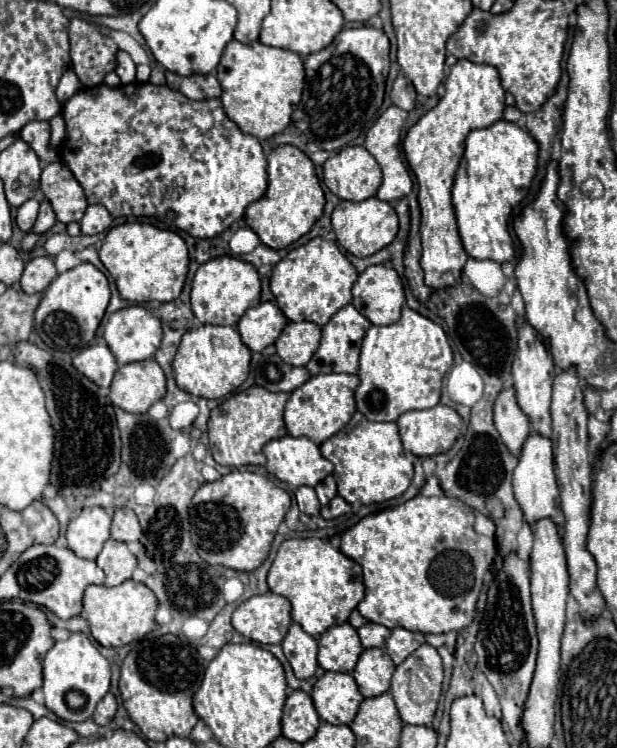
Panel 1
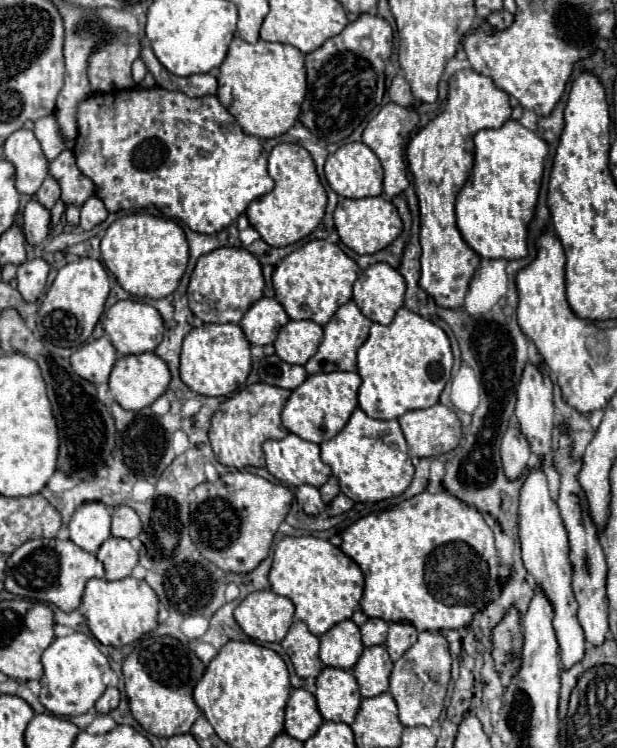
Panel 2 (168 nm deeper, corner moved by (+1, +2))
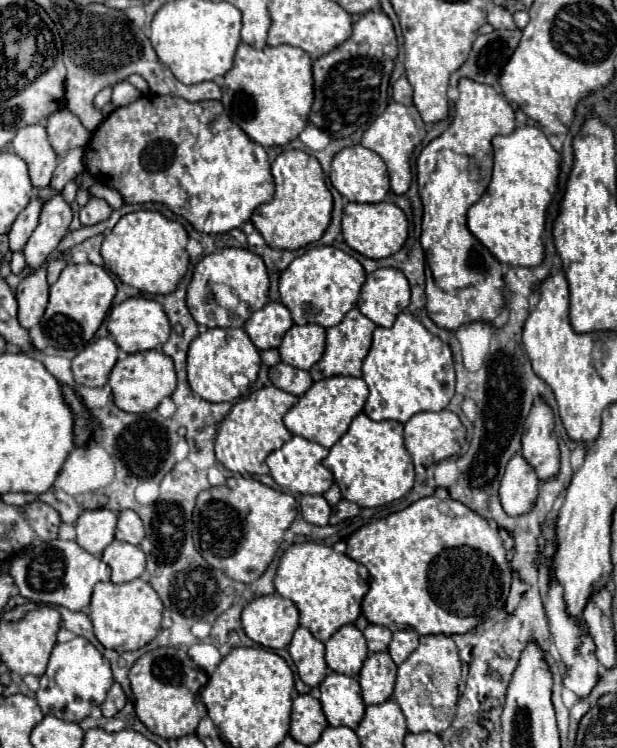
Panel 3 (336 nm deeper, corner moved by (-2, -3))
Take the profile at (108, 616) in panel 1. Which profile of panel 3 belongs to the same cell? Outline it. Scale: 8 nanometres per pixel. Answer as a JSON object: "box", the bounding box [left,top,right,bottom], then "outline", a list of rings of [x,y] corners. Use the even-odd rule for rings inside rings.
{"box":[90,578,164,654],"outline":[[[140,578],[126,582],[126,584],[112,584],[112,582],[98,582],[94,586],[92,602],[90,602],[90,620],[94,624],[94,636],[100,640],[104,648],[116,650],[118,654],[128,650],[138,650],[152,642],[162,622],[164,606],[160,596],[152,586]]]}

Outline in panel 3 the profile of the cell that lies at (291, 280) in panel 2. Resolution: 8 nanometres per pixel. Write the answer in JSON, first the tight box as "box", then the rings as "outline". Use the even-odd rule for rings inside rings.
{"box":[280,246,366,328],"outline":[[[318,246],[292,260],[280,276],[282,304],[292,312],[294,324],[318,324],[324,328],[340,324],[348,310],[356,306],[356,298],[366,280],[362,264],[350,254],[334,246]]]}

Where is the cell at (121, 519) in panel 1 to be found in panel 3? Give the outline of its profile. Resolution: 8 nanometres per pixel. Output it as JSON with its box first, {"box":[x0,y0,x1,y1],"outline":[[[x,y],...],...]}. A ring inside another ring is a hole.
{"box":[116,510,144,546],"outline":[[[122,510],[118,512],[118,524],[116,524],[116,540],[130,542],[138,546],[144,538],[144,526],[142,520],[136,512],[132,510]]]}

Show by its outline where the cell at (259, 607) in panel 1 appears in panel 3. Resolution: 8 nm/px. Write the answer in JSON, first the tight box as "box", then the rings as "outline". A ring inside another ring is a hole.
{"box":[242,594,298,648],"outline":[[[280,594],[254,598],[242,610],[242,626],[250,640],[264,648],[286,648],[298,628],[298,608]]]}

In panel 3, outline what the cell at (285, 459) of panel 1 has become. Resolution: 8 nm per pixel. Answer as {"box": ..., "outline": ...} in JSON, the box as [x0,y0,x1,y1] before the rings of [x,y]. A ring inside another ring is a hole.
{"box":[266,436,332,494],"outline":[[[294,436],[290,442],[286,442],[282,448],[268,454],[266,464],[270,468],[270,476],[286,490],[296,494],[324,494],[332,482],[332,472],[322,464],[322,460],[328,456],[328,450],[316,442],[310,442],[302,436]]]}

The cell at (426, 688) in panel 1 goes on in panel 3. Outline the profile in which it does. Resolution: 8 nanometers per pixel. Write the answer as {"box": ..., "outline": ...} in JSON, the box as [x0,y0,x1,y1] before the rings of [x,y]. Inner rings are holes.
{"box":[392,634,460,732],"outline":[[[446,634],[422,636],[420,646],[398,666],[396,686],[392,698],[400,704],[408,730],[418,732],[442,732],[450,726],[456,714],[458,700],[458,680],[460,680],[460,658],[454,640]]]}

